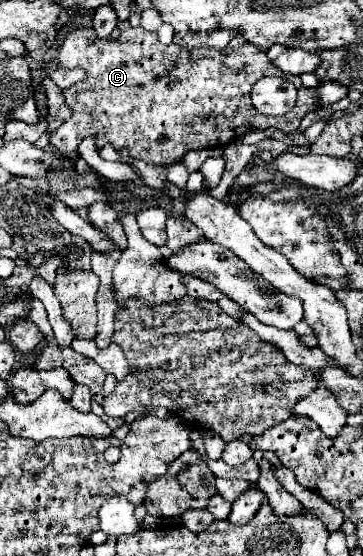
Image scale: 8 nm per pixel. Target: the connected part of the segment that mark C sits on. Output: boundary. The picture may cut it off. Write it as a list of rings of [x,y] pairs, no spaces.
[[[130,27],[118,39],[96,39],[94,29],[74,29],[66,35],[64,43],[60,45],[60,67],[76,69],[82,67],[86,71],[86,79],[74,83],[72,87],[64,89],[66,103],[72,107],[72,117],[62,123],[58,131],[52,133],[50,145],[62,155],[76,159],[78,157],[78,143],[92,135],[96,137],[96,145],[102,147],[104,143],[112,143],[118,147],[128,147],[134,159],[142,159],[146,163],[176,163],[184,157],[190,149],[204,149],[204,147],[224,147],[234,139],[240,139],[244,133],[254,129],[268,129],[276,127],[284,133],[296,131],[300,121],[306,113],[318,107],[318,89],[304,89],[300,87],[300,95],[296,99],[294,109],[282,117],[268,117],[262,115],[250,101],[252,85],[266,75],[276,75],[288,79],[274,63],[266,57],[264,51],[256,49],[254,45],[246,43],[242,35],[234,37],[230,47],[224,51],[214,49],[180,49],[178,45],[162,45],[154,33],[144,31],[142,27]]]

